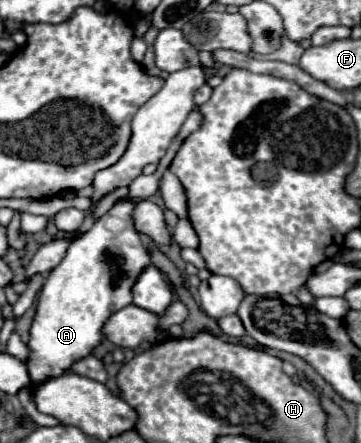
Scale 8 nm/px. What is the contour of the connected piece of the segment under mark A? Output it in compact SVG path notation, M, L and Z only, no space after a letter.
M115 203L89 231L73 239L61 263L49 271L31 325L29 375L35 383L57 377L103 341L101 327L111 313L131 303L131 287L139 273L151 265L149 253L133 225L133 203Z

